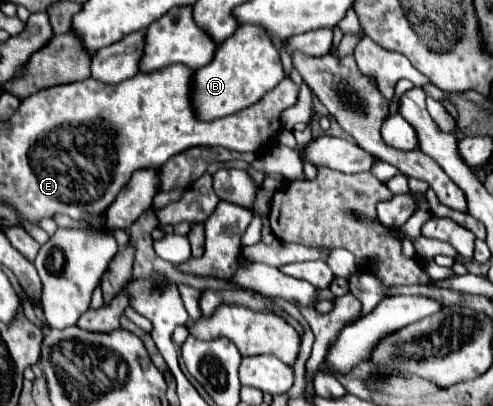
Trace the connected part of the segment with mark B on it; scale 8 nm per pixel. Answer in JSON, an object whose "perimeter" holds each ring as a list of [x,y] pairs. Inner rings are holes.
{"perimeter":[[[243,24],[235,30],[231,38],[227,38],[221,46],[217,46],[215,58],[193,74],[191,104],[195,116],[199,120],[209,122],[235,114],[259,102],[281,80],[283,80],[283,66],[281,66],[277,46],[261,28]]]}

